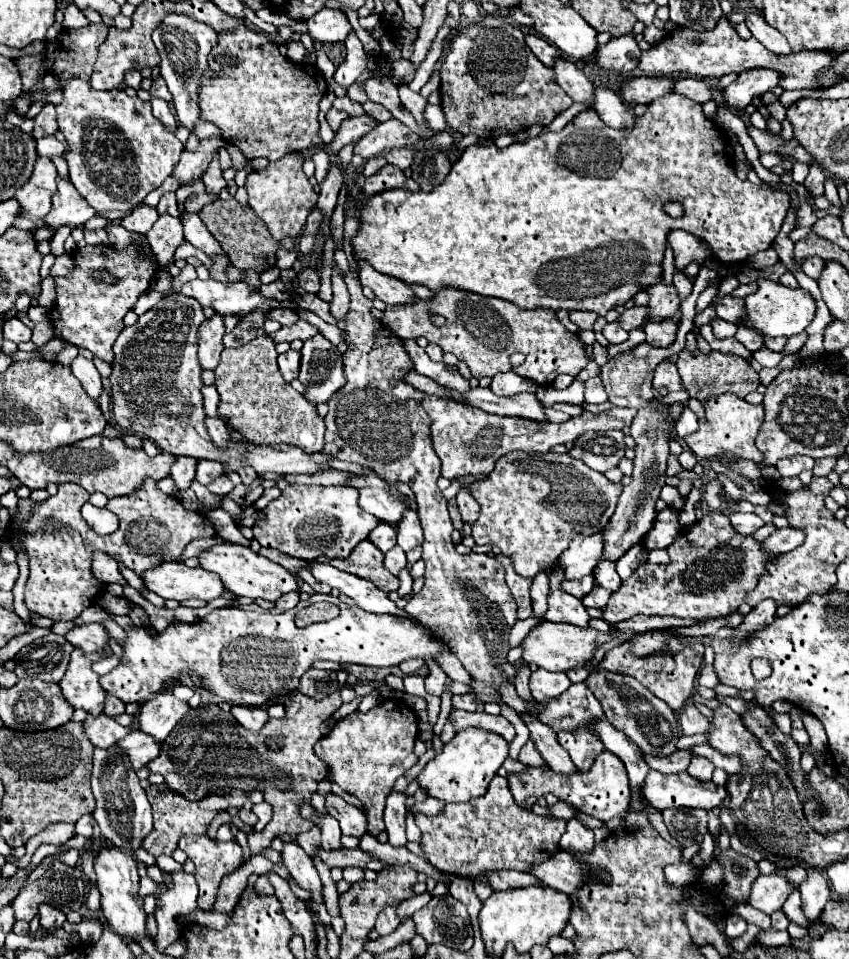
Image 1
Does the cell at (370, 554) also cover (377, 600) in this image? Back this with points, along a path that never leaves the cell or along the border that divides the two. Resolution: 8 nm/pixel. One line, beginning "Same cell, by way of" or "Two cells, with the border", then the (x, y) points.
Two cells, with the border (316, 560), (320, 563), (333, 565), (342, 571), (346, 571), (346, 573), (360, 577), (360, 579), (371, 581), (378, 589), (388, 593)

